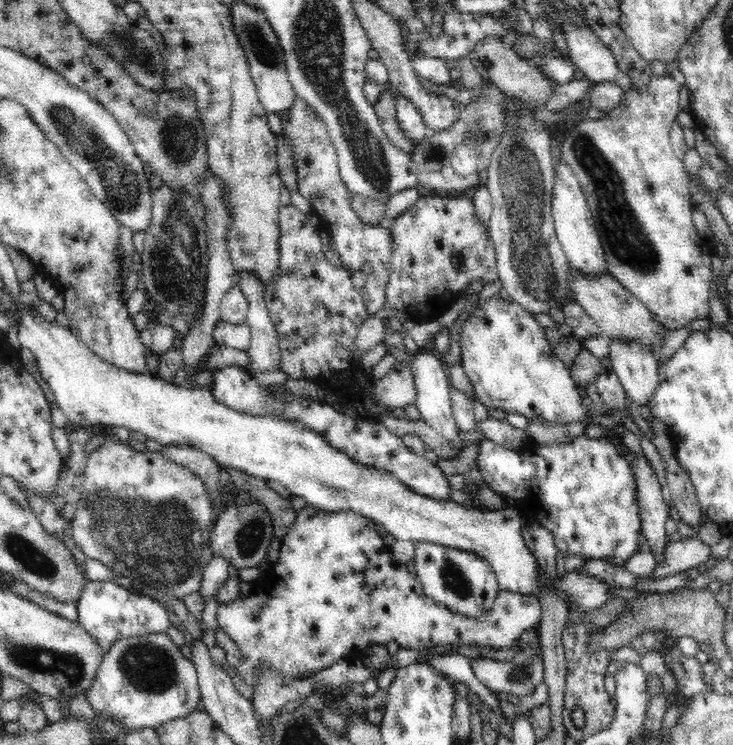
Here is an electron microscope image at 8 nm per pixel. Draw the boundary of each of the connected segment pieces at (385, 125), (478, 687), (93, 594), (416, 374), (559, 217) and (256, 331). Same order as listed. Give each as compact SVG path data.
M386 89L381 92L378 102L374 105L382 130L386 133L387 139L396 148L402 149L404 152L411 153L415 150L410 144L410 139L406 139L406 135L398 128L398 119L396 119L396 97L392 93L392 89Z
M449 654L433 656L428 664L434 667L437 671L440 671L455 681L465 683L470 691L478 694L482 701L489 705L493 711L501 712L499 699L497 693L491 691L486 685L482 684L471 668L471 656L463 656L461 654Z
M89 579L76 605L77 620L80 626L87 630L102 645L104 650L122 638L134 638L134 636L142 636L142 634L154 634L154 632L167 632L175 620L168 608L161 602L144 596L137 590L130 591L109 579L104 581Z
M418 350L412 356L411 371L414 379L414 386L417 388L415 405L422 415L422 419L430 426L432 426L438 433L442 433L448 441L454 443L456 447L456 454L451 459L459 457L460 451L464 448L464 445L458 438L458 433L461 433L460 429L454 421L454 415L450 407L450 395L451 386L449 383L449 376L446 376L446 365L442 360L439 360L434 354L430 352L424 352L424 350Z
M568 164L556 166L556 180L554 180L551 203L557 237L560 238L559 241L569 266L576 268L578 273L582 273L582 275L608 272L602 241L592 220L592 213L585 192L582 192L581 184L577 181L572 167Z
M238 272L238 289L248 299L248 314L245 324L251 332L250 349L244 356L252 373L266 370L280 370L282 350L278 347L278 334L269 318L265 302L265 286L251 275L251 272Z

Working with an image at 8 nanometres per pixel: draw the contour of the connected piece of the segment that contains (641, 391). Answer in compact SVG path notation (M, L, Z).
M610 340L612 367L634 406L648 409L648 402L658 386L658 360L638 341Z

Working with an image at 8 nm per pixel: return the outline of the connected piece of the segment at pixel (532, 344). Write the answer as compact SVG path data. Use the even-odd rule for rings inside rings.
M504 294L480 300L478 306L470 311L462 326L460 350L462 365L475 390L475 398L484 402L486 409L502 410L506 415L517 413L528 421L538 419L552 424L583 422L589 416L589 401L576 386L569 368L557 358L546 339L544 326L540 326L533 313L519 307Z

